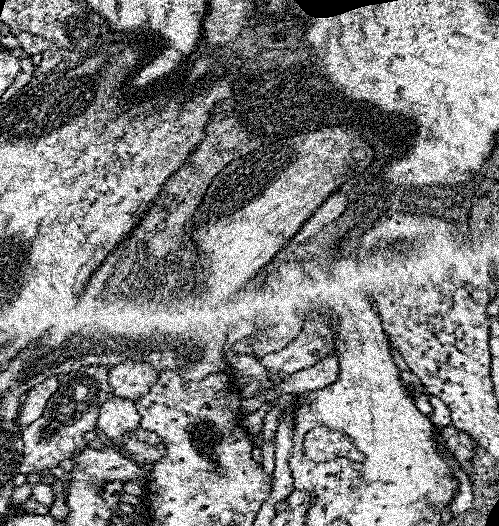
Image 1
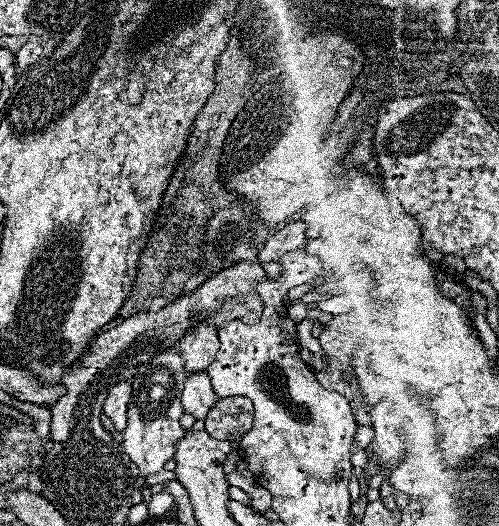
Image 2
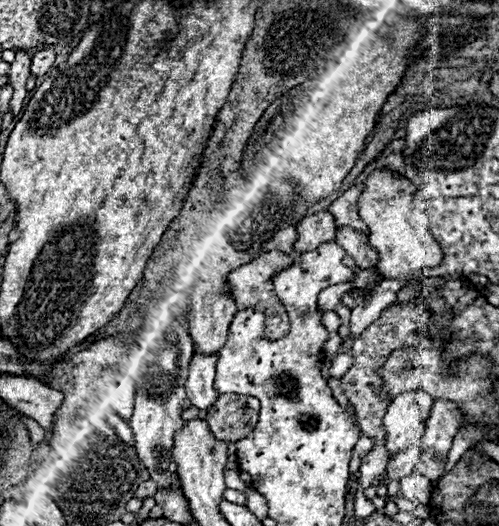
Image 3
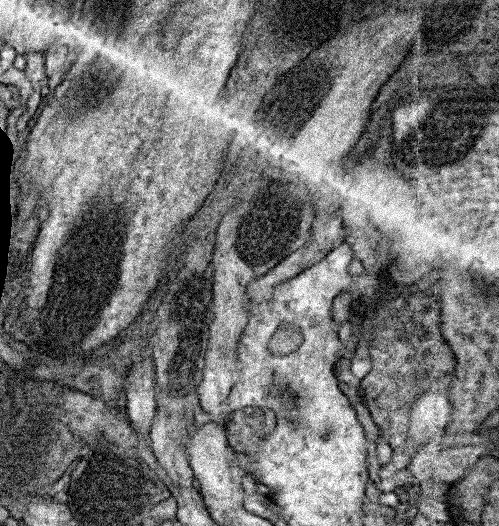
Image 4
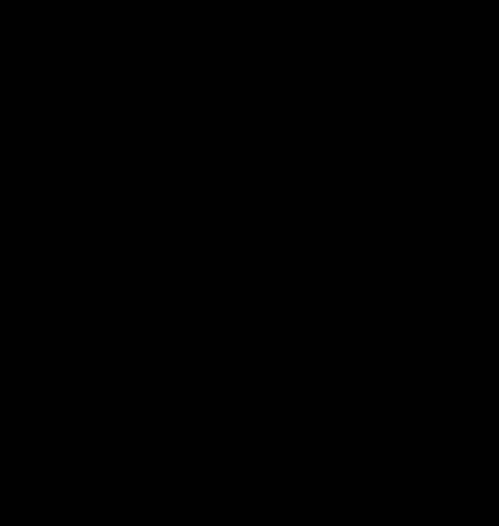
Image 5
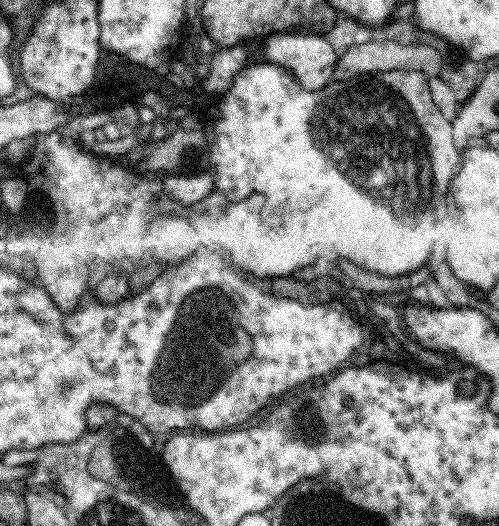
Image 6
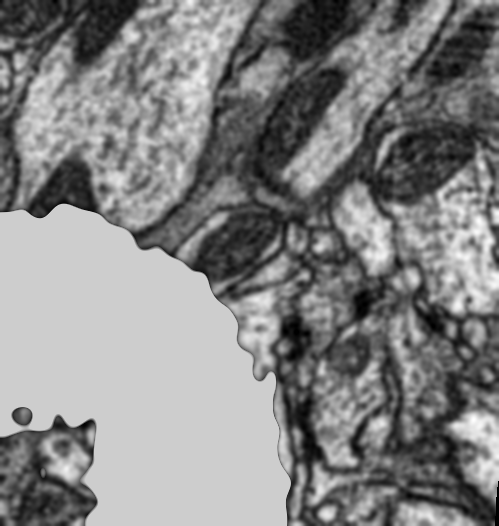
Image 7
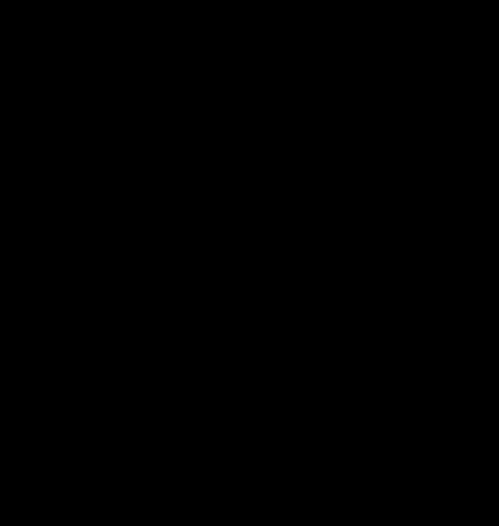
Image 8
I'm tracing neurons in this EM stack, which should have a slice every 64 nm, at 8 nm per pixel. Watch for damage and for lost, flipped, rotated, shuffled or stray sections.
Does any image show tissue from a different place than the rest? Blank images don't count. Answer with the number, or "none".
6

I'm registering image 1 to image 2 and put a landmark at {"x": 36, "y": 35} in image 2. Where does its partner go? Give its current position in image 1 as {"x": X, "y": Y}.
{"x": 63, "y": 42}

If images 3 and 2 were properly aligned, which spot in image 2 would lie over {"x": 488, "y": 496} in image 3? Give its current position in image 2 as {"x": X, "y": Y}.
{"x": 477, "y": 473}

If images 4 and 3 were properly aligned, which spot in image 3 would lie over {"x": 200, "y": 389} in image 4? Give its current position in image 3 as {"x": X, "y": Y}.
{"x": 185, "y": 373}

